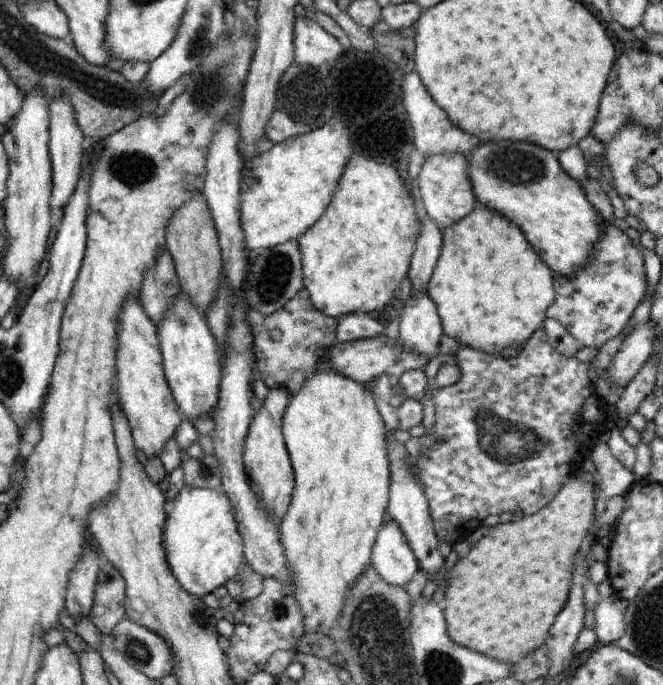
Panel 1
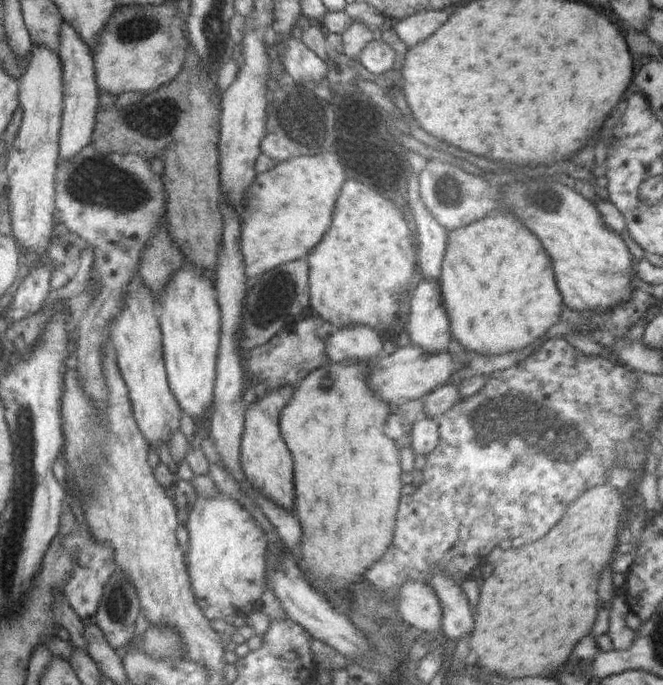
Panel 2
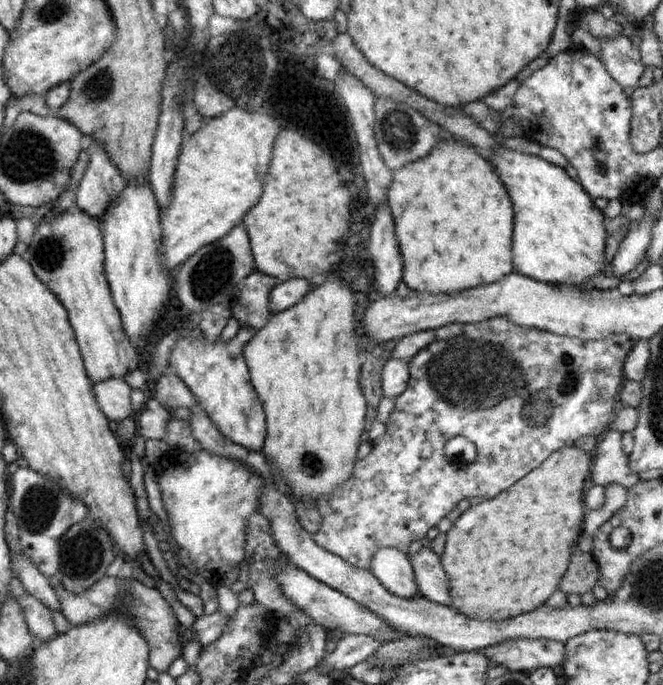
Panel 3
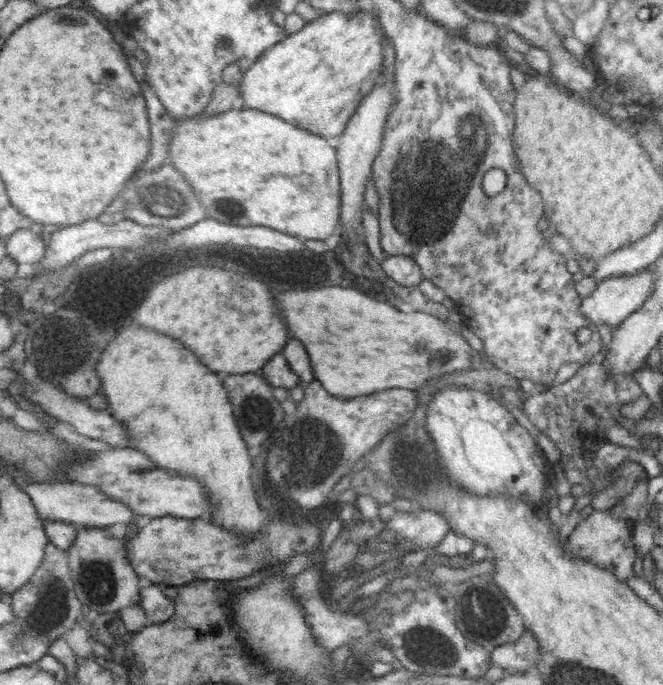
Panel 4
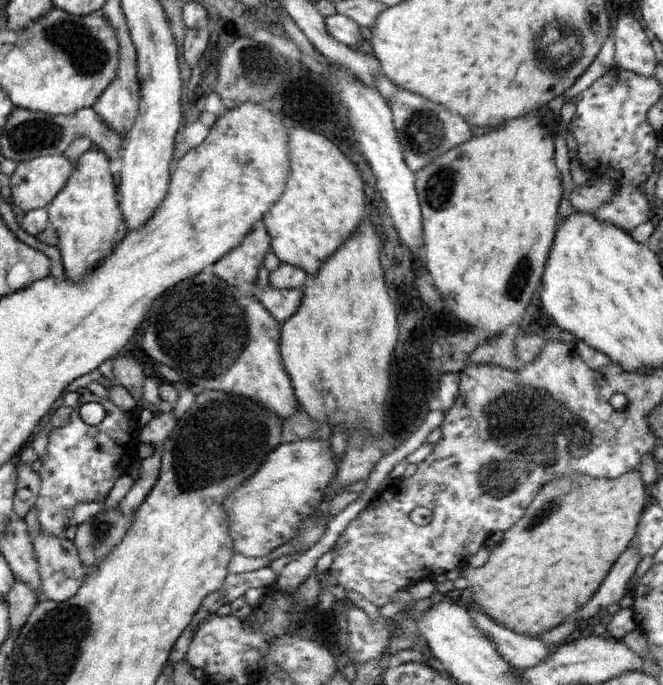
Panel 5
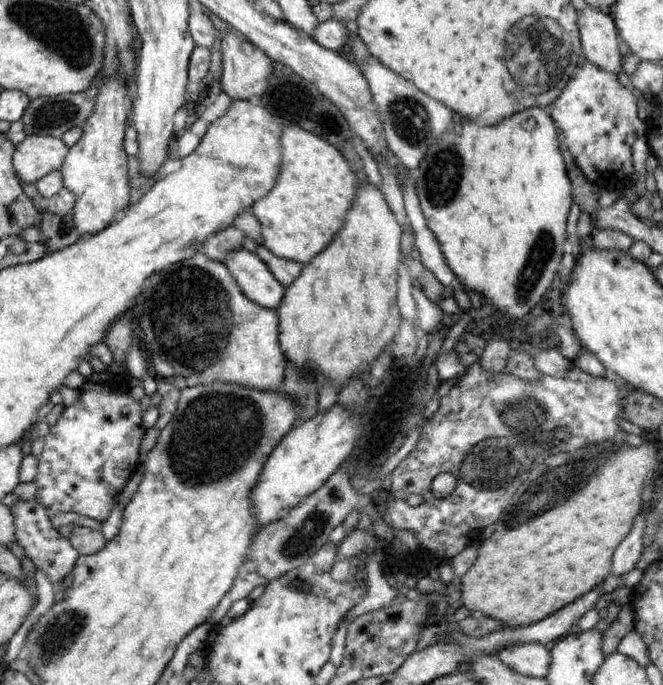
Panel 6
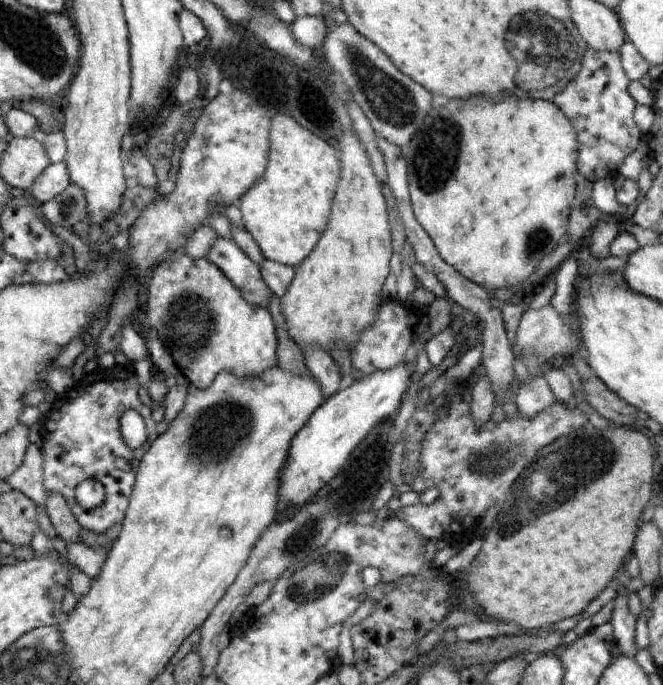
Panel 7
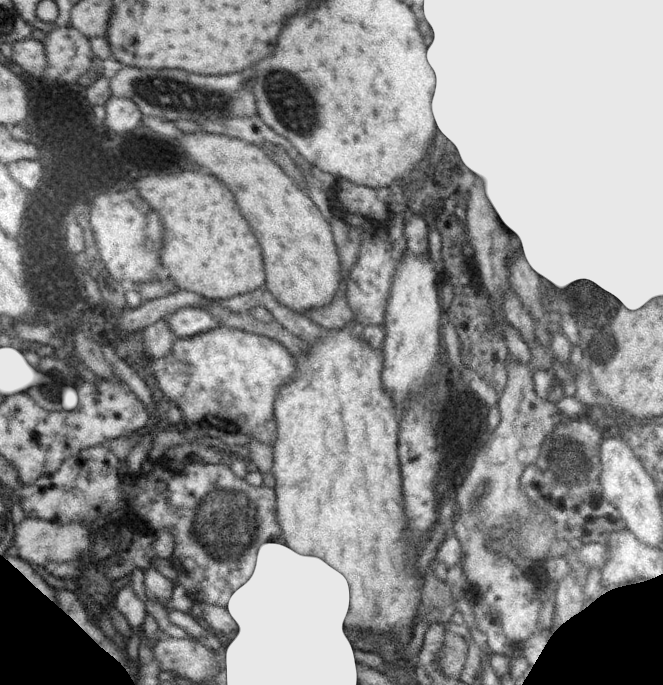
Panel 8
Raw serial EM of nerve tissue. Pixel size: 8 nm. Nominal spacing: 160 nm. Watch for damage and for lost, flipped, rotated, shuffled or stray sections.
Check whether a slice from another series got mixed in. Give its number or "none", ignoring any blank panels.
none

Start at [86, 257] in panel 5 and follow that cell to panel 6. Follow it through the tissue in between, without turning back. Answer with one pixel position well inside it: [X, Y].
[96, 169]

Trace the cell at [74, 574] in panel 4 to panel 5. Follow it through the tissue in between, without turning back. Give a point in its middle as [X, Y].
[35, 184]

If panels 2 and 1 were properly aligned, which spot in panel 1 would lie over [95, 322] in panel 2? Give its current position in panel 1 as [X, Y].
[85, 300]

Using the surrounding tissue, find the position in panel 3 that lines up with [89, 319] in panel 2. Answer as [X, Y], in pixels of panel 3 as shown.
[46, 294]

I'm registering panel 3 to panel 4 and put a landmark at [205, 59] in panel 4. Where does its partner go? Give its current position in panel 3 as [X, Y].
[554, 131]

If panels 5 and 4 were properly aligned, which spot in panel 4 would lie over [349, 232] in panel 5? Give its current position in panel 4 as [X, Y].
[242, 300]

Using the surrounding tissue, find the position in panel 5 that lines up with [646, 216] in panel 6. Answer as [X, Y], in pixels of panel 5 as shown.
[644, 201]

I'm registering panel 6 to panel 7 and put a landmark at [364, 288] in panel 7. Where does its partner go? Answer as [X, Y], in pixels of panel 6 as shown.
[371, 285]

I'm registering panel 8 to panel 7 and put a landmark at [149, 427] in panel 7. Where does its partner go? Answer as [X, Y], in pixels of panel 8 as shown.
[261, 504]

